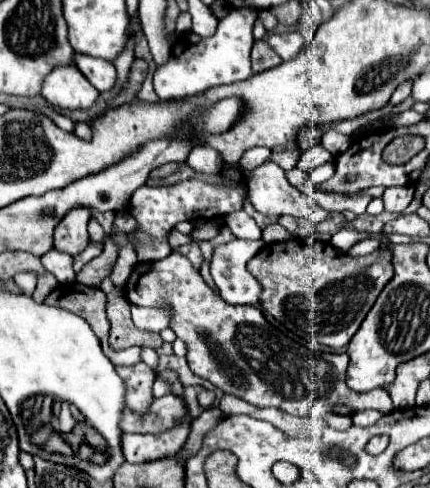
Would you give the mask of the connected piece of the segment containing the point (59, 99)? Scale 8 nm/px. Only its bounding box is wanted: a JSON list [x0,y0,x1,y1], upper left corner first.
[40,66,98,108]

